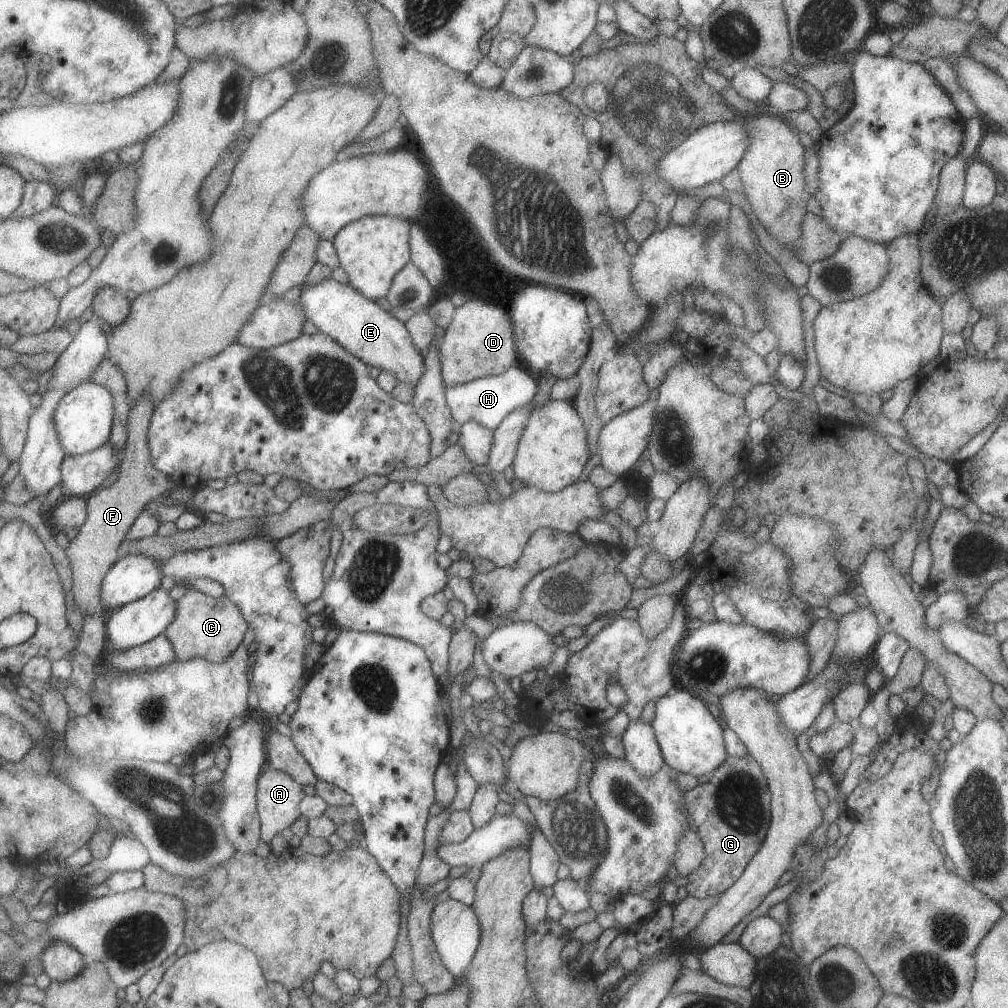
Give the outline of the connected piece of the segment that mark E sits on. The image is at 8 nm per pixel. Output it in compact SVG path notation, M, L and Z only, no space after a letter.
M336 278L319 283L308 282L300 297L308 320L322 333L333 336L350 352L365 360L370 366L393 372L400 383L418 386L427 371L427 356L415 343L409 326L394 314L384 310L378 302L352 284L343 284Z

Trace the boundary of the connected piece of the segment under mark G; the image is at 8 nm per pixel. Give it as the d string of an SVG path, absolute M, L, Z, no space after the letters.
M749 753L746 756L730 757L713 772L709 782L700 783L684 795L691 826L702 839L706 851L703 863L688 876L688 896L699 899L723 894L742 876L750 860L758 852L766 838L771 819L771 790L761 764Z

